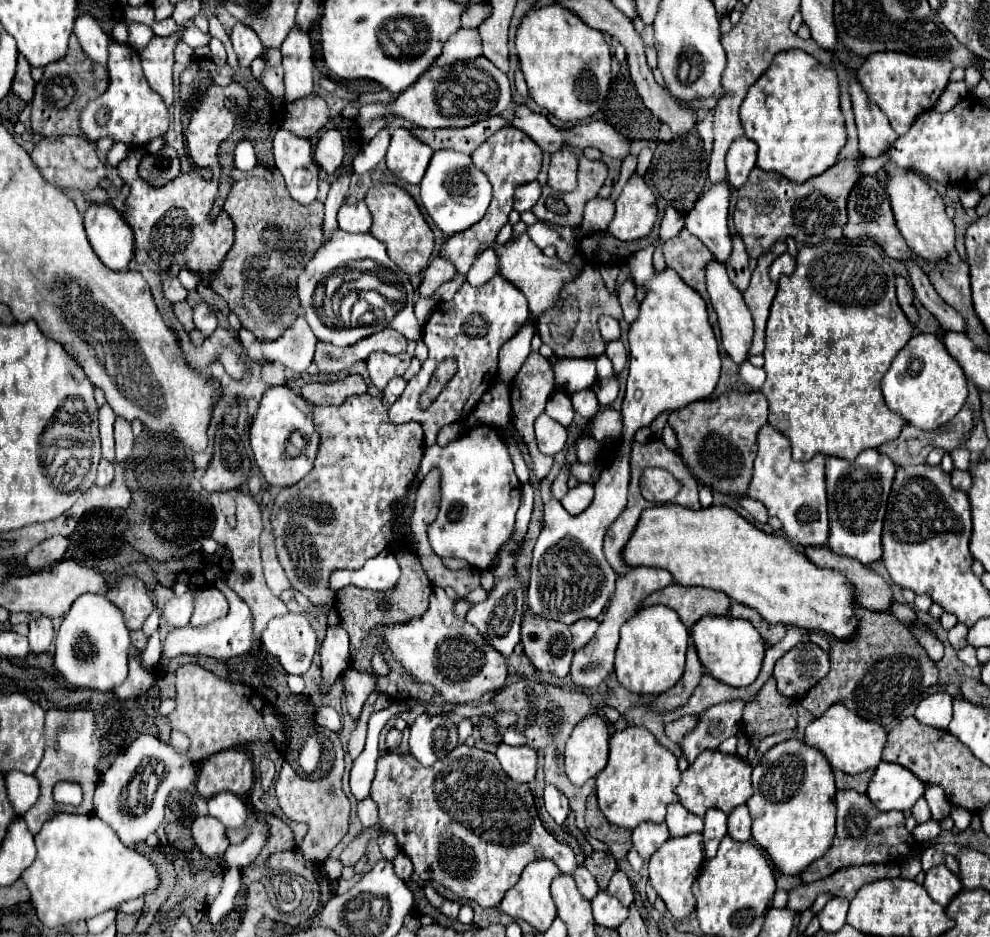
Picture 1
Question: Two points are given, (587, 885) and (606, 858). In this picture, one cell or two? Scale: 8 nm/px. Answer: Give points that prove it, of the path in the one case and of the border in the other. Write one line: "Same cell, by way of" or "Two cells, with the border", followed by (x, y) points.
Two cells, with the border (583, 865), (592, 873), (592, 876), (596, 879), (596, 882), (598, 883), (598, 886), (600, 887), (601, 891)

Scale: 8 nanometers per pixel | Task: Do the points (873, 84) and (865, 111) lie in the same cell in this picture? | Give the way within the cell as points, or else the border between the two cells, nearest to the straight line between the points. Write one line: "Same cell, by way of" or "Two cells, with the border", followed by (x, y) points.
Two cells, with the border (853, 73), (860, 86), (864, 89), (868, 100), (880, 107), (880, 110), (888, 117), (892, 130), (899, 137)

